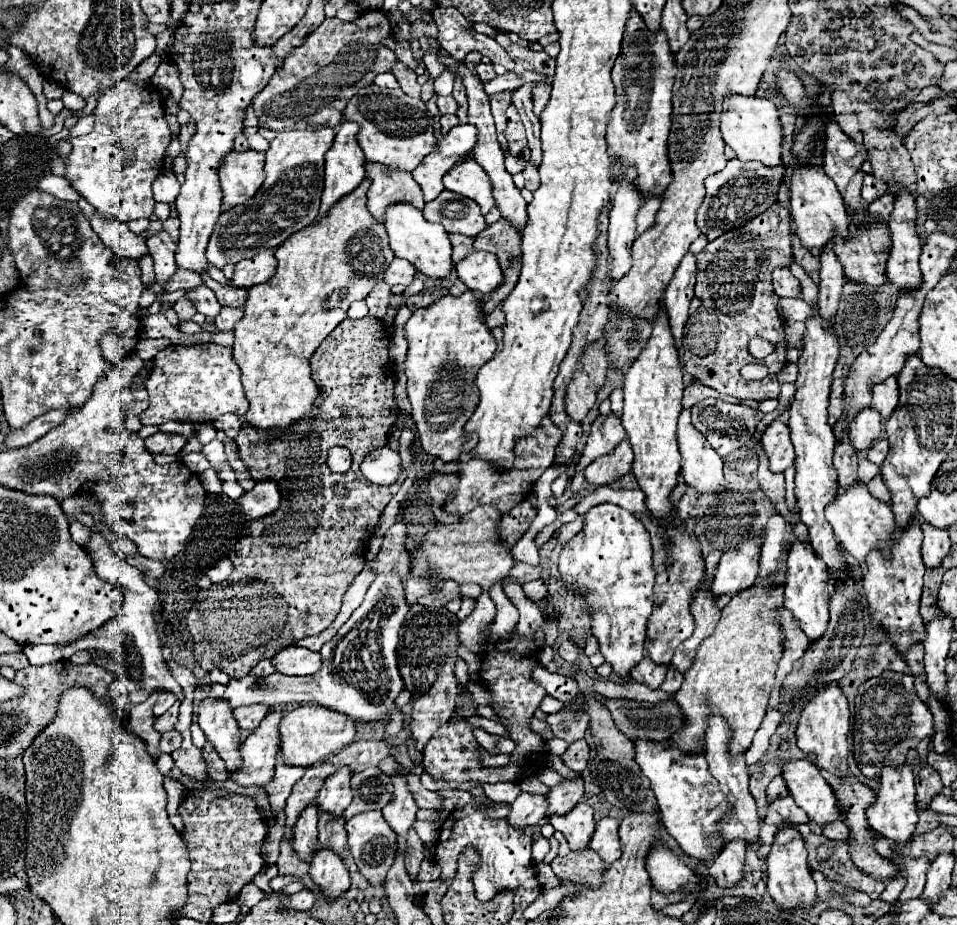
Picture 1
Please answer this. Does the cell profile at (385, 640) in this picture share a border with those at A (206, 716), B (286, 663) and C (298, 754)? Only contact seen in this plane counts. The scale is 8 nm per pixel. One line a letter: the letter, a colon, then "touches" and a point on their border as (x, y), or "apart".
A: touches (227, 703)
B: touches (305, 674)
C: touches (331, 710)

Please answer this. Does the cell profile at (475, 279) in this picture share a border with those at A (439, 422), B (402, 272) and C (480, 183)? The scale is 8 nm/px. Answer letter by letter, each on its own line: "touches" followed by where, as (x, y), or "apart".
A: touches (476, 291)
B: apart
C: apart

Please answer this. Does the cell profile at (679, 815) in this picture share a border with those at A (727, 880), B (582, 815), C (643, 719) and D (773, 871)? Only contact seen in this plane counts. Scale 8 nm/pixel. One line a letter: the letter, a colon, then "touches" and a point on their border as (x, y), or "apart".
A: touches (720, 851)
B: apart
C: touches (649, 740)
D: apart

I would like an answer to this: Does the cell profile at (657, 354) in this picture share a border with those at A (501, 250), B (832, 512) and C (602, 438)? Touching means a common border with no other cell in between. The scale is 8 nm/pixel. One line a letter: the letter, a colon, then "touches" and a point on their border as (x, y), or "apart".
A: apart
B: apart
C: touches (623, 426)

